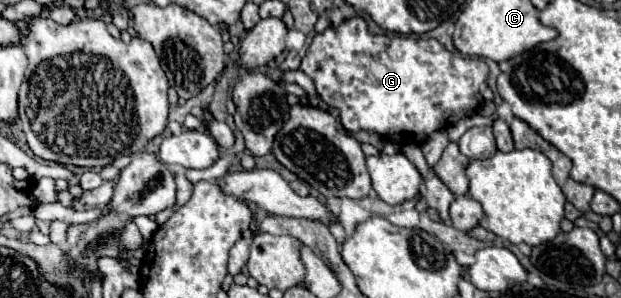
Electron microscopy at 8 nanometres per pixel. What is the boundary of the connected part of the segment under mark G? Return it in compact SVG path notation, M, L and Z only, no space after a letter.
M362 18L344 20L338 28L326 28L316 34L302 58L300 70L314 82L316 92L328 104L340 110L340 122L350 132L376 132L396 144L420 146L434 130L450 128L460 118L476 114L482 104L480 86L486 82L488 66L480 58L448 52L434 38L370 34Z

